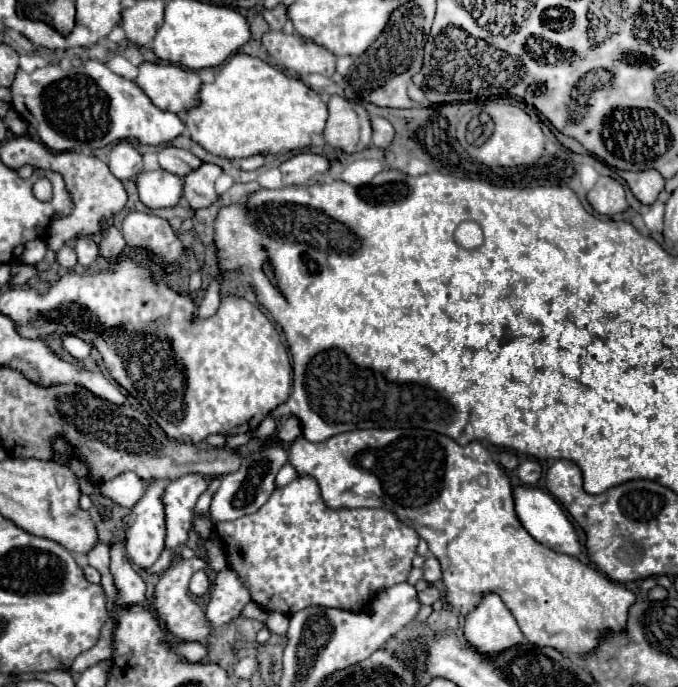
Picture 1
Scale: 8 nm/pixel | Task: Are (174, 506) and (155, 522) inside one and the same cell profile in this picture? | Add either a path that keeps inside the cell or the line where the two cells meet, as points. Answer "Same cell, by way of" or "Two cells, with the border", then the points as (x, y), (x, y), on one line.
Two cells, with the border (144, 569), (150, 568), (161, 557), (166, 548), (166, 516), (162, 497), (170, 481)

